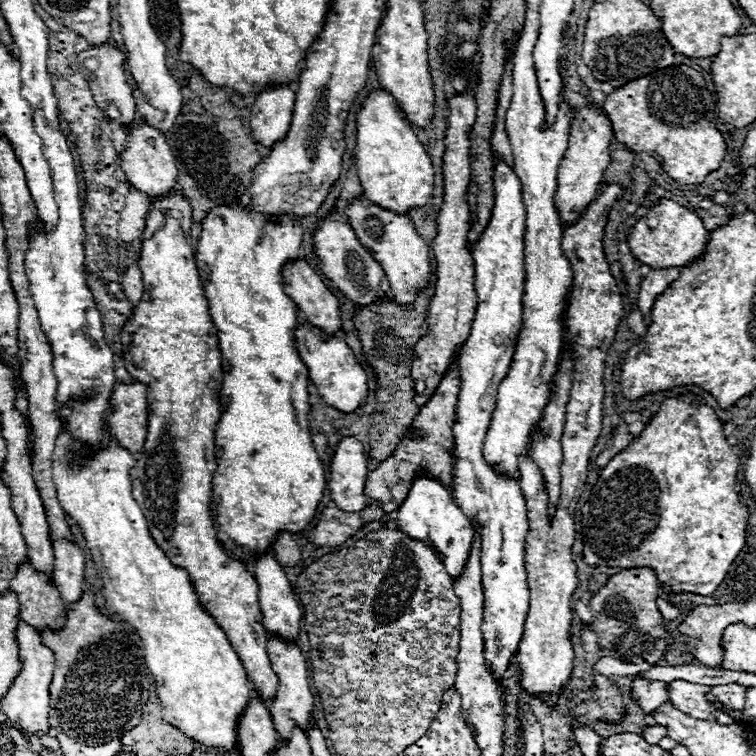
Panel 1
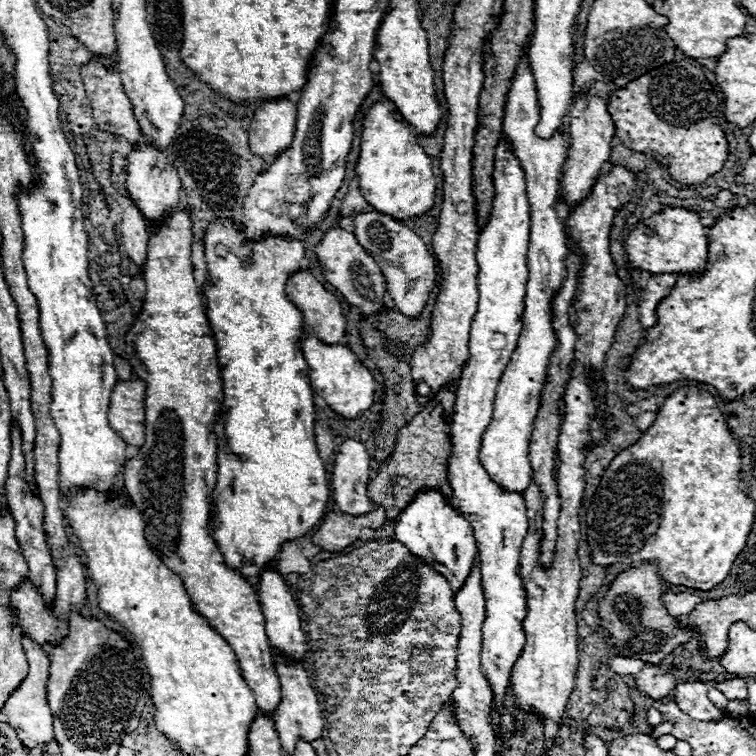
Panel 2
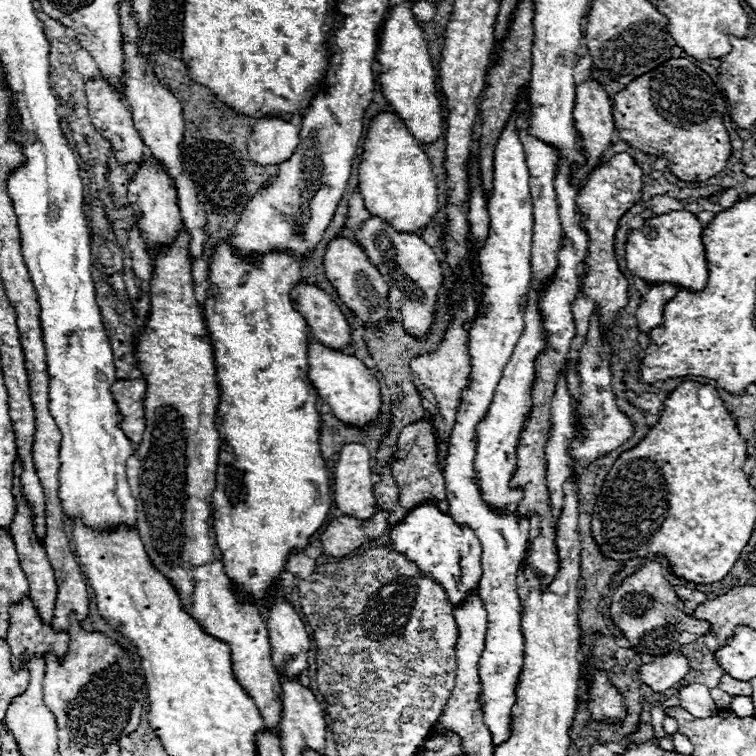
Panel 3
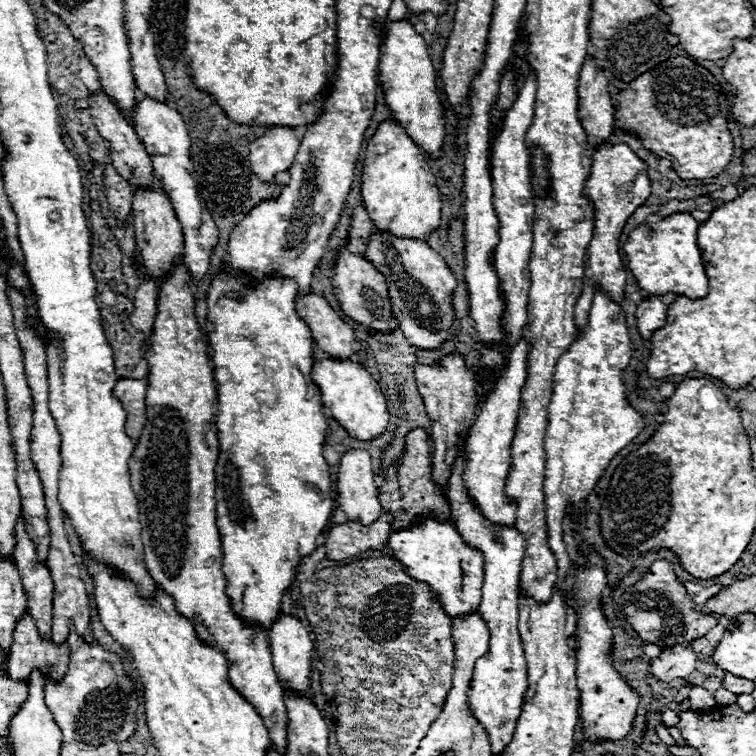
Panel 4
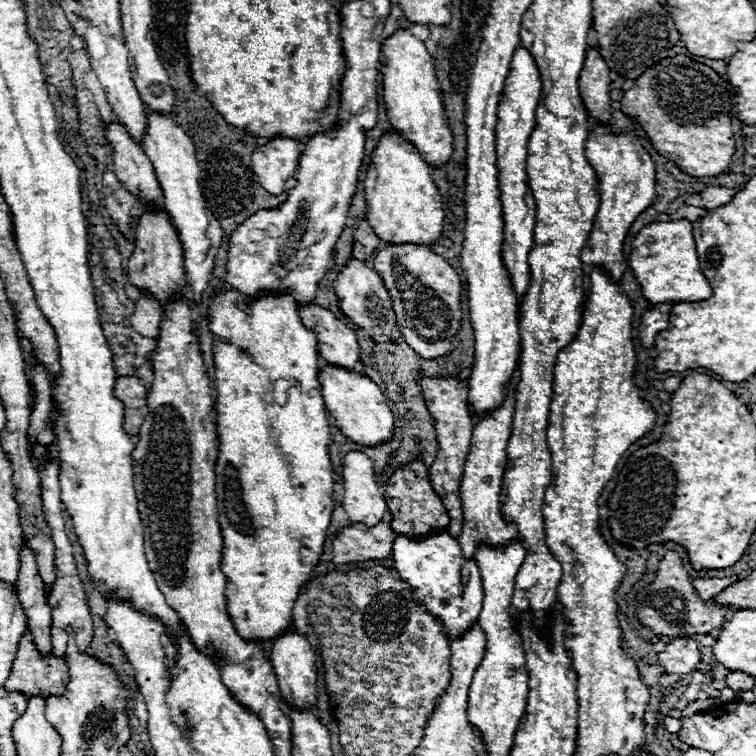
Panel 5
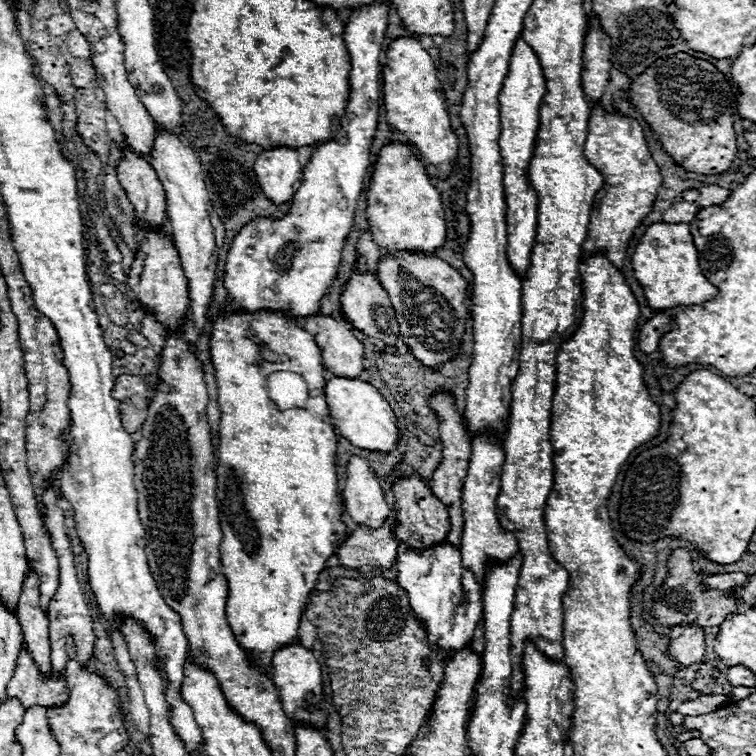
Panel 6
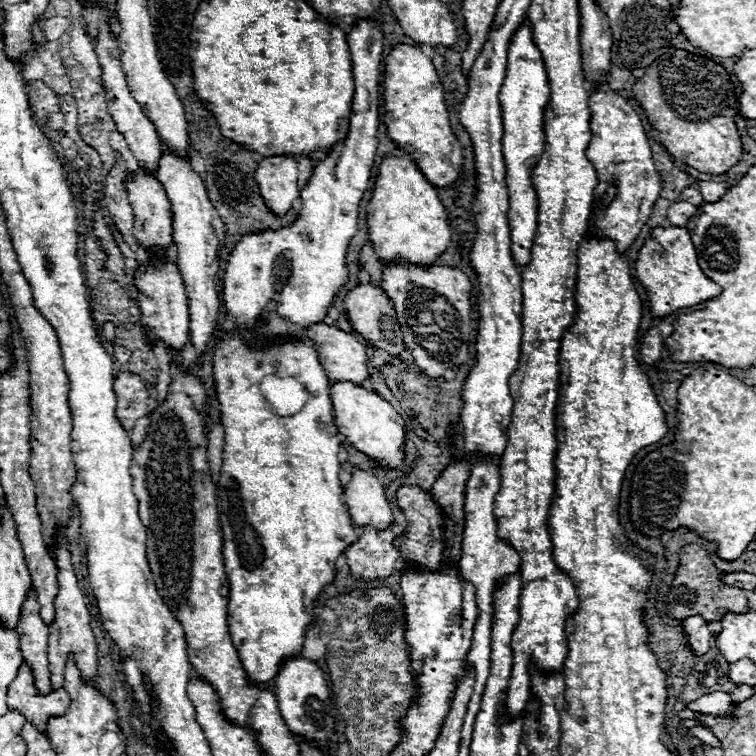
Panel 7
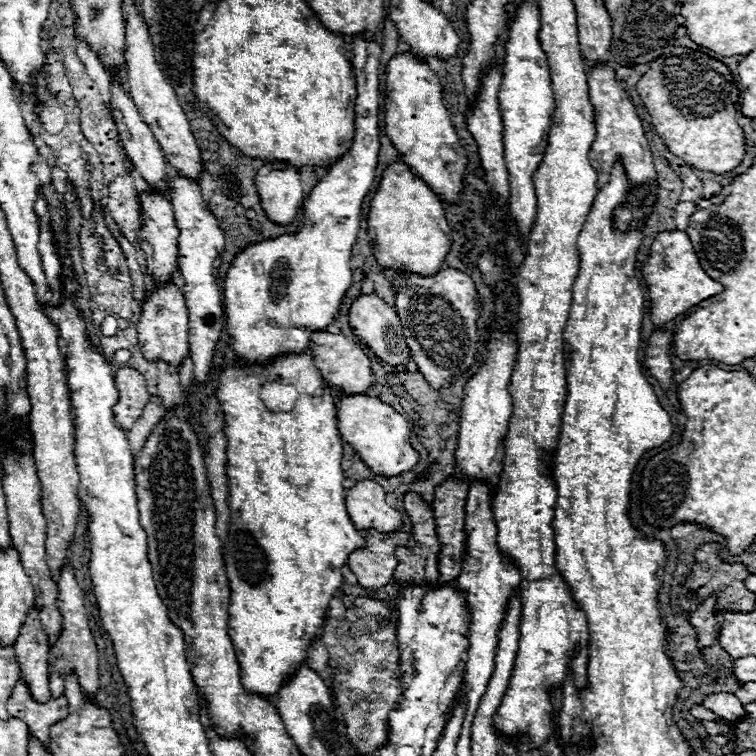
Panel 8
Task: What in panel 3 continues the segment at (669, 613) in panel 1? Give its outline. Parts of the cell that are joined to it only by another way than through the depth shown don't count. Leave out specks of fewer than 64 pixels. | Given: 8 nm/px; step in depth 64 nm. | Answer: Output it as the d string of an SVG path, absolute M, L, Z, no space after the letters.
M684 586L676 588L676 596L684 602L684 612L688 612L688 614L692 614L692 610L706 600L704 592L696 592L696 590L690 590L690 588L684 588Z

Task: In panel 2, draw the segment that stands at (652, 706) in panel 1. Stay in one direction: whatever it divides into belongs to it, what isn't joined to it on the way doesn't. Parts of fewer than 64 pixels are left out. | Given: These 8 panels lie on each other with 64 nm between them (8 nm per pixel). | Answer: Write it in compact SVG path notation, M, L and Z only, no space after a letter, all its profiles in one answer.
M646 664L642 672L636 674L636 688L646 694L652 700L662 700L666 698L672 688L676 686L674 678L674 668L670 666L660 666L660 664Z

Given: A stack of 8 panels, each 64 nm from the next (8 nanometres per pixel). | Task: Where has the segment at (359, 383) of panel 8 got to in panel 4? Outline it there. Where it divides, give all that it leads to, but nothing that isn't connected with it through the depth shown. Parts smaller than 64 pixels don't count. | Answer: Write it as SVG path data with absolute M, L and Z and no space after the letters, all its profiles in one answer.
M308 292L296 294L296 312L304 318L322 352L334 358L350 358L356 350L352 328L334 312L326 298Z

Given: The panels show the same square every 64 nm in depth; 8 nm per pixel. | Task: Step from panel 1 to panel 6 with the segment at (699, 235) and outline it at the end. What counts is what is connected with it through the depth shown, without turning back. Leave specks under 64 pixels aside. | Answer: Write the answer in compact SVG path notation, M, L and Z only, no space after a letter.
M658 222L648 226L632 254L632 270L636 280L644 288L648 306L654 312L682 304L702 304L718 294L718 288L712 286L700 270L698 252L690 234L690 226L686 222L680 224Z

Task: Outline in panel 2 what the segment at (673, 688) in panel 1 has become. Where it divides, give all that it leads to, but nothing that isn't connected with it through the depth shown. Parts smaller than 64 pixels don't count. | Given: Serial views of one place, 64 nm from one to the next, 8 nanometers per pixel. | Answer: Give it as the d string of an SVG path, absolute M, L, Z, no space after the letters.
M678 682L672 690L674 694L674 702L678 704L678 708L688 714L694 720L712 720L712 722L720 722L724 718L724 712L720 708L716 708L706 692L708 684L702 682Z

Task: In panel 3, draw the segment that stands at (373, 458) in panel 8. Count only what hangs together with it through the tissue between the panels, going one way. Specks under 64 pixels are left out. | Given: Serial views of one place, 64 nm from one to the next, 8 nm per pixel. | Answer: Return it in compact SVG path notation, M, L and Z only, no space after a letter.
M310 342L308 364L308 378L312 380L312 386L316 386L318 396L332 408L332 414L338 420L354 426L364 426L378 420L382 404L378 380L372 376L372 370L366 368L356 356L348 356L340 350L328 350L318 342Z

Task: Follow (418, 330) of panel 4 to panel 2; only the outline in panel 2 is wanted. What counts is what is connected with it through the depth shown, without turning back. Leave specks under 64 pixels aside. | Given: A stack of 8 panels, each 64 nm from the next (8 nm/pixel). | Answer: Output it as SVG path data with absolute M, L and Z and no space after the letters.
M378 210L354 214L352 222L354 222L356 240L366 248L366 252L376 260L376 264L382 270L382 274L386 278L388 294L390 294L394 306L406 316L418 316L430 296L430 290L436 286L436 276L438 276L434 258L430 256L428 246L408 226L408 222L396 220Z

